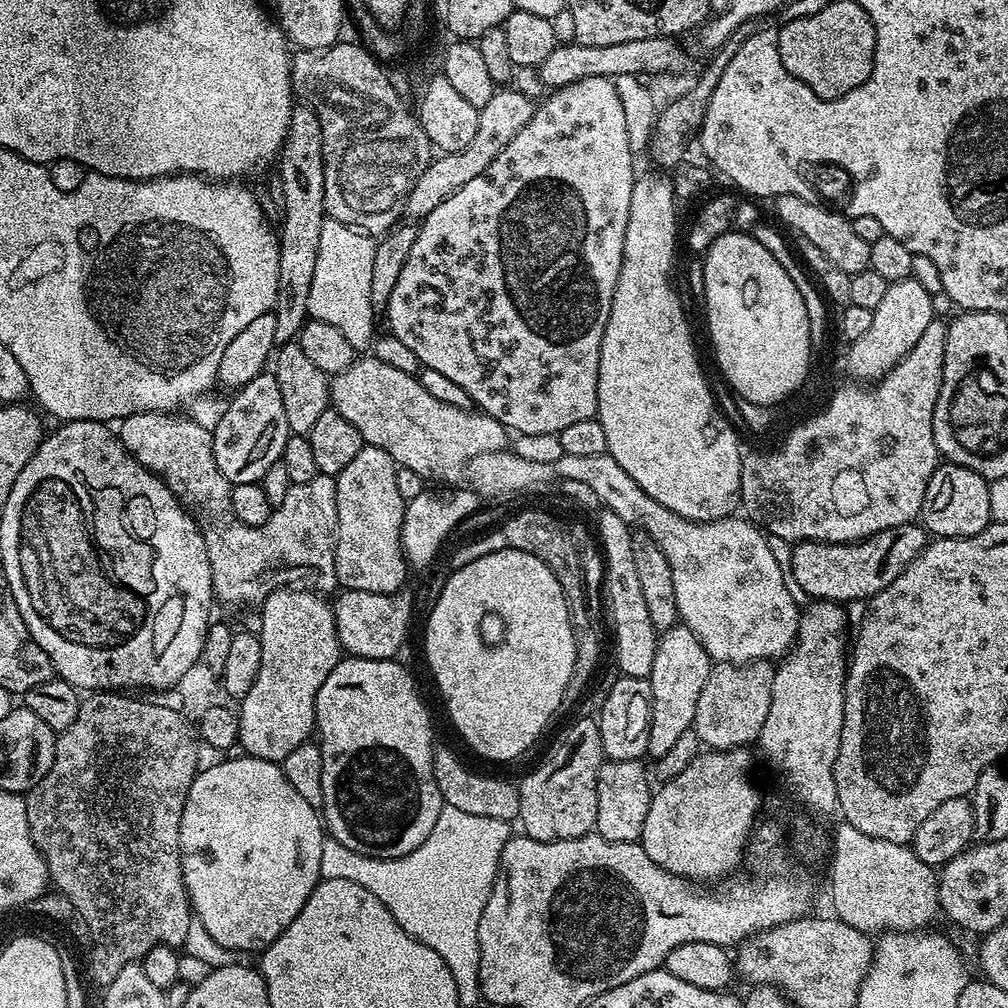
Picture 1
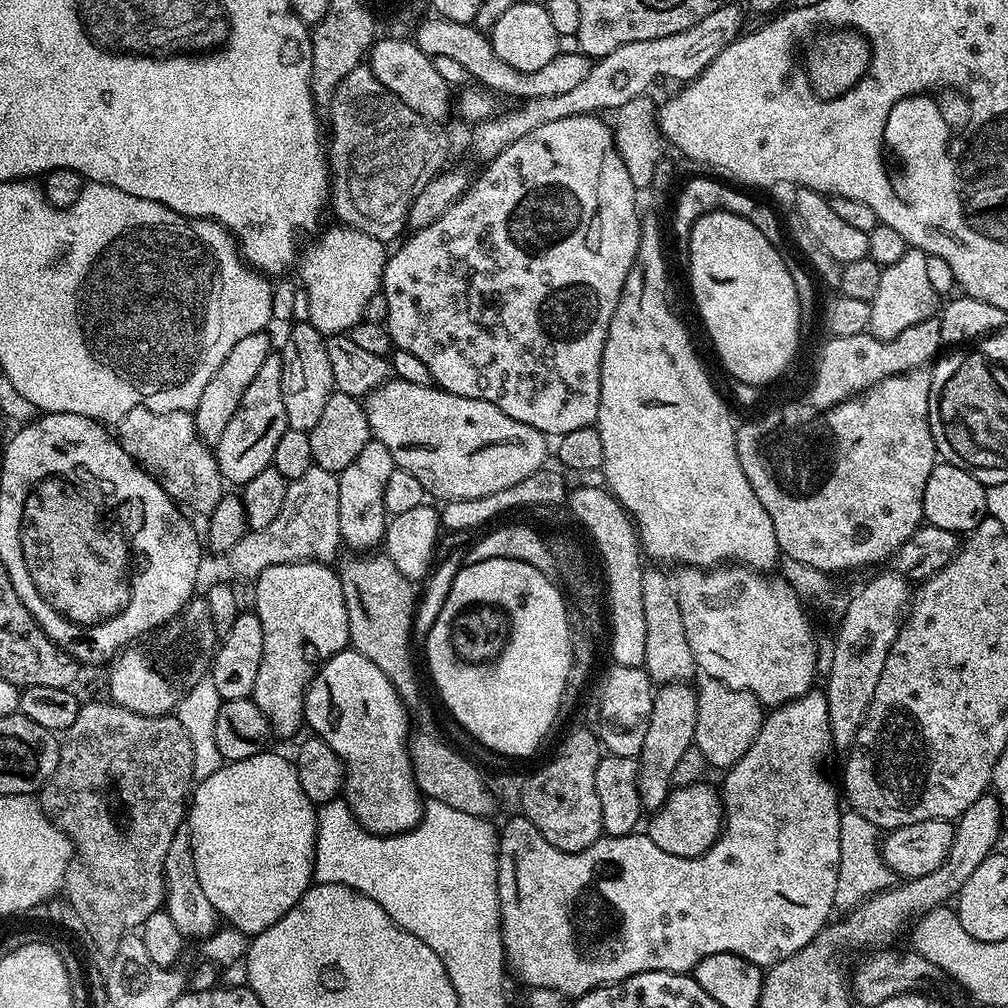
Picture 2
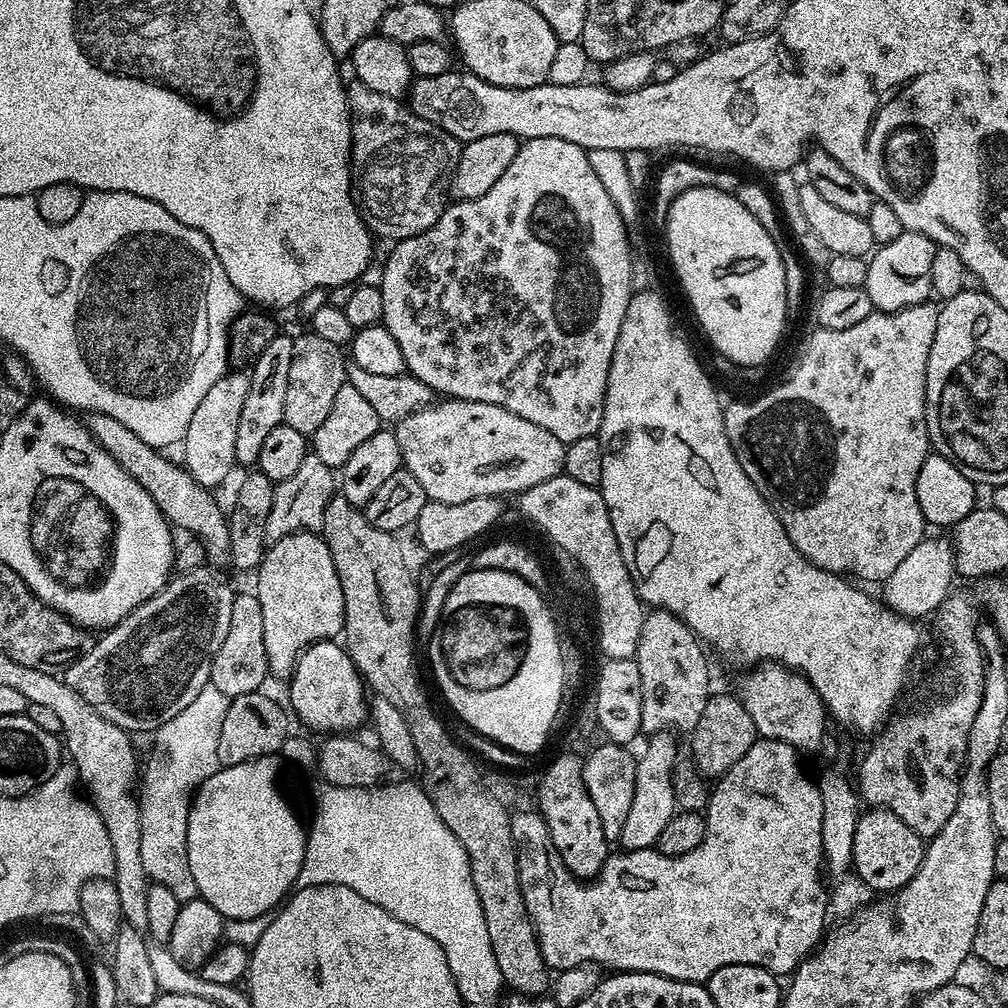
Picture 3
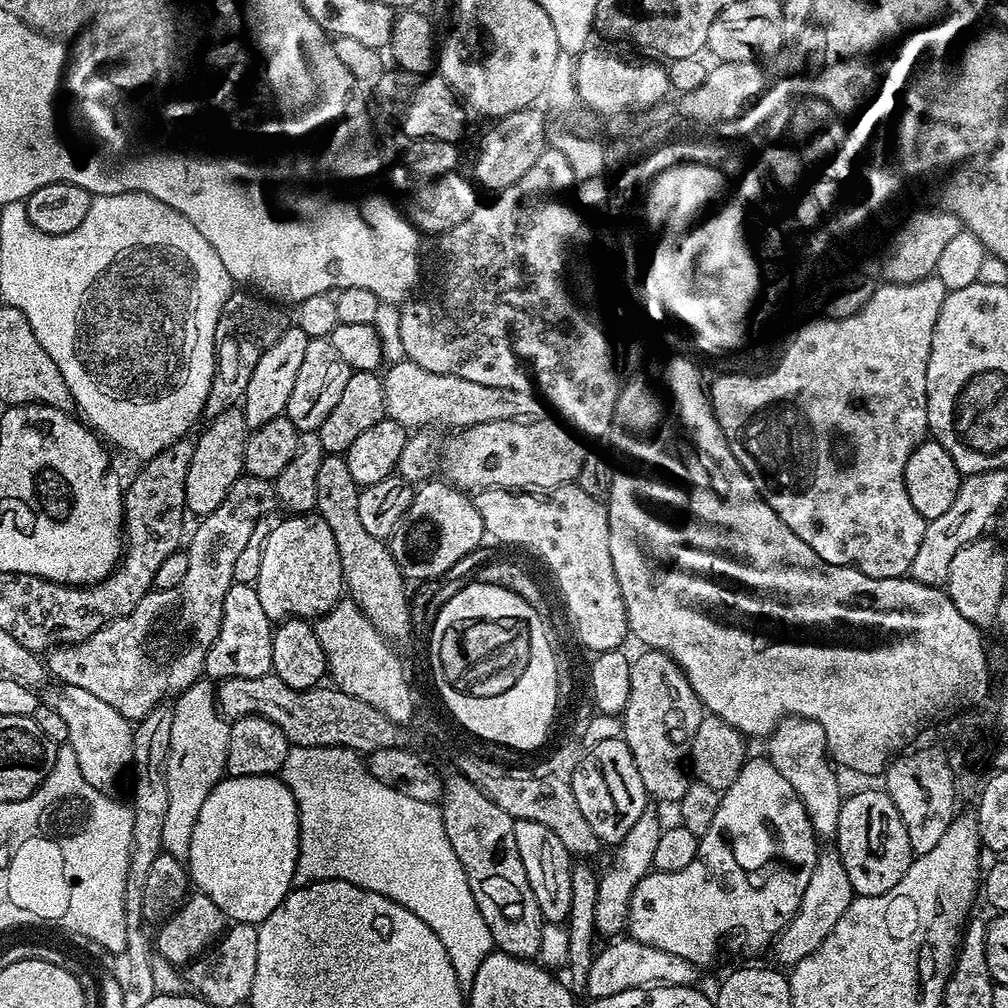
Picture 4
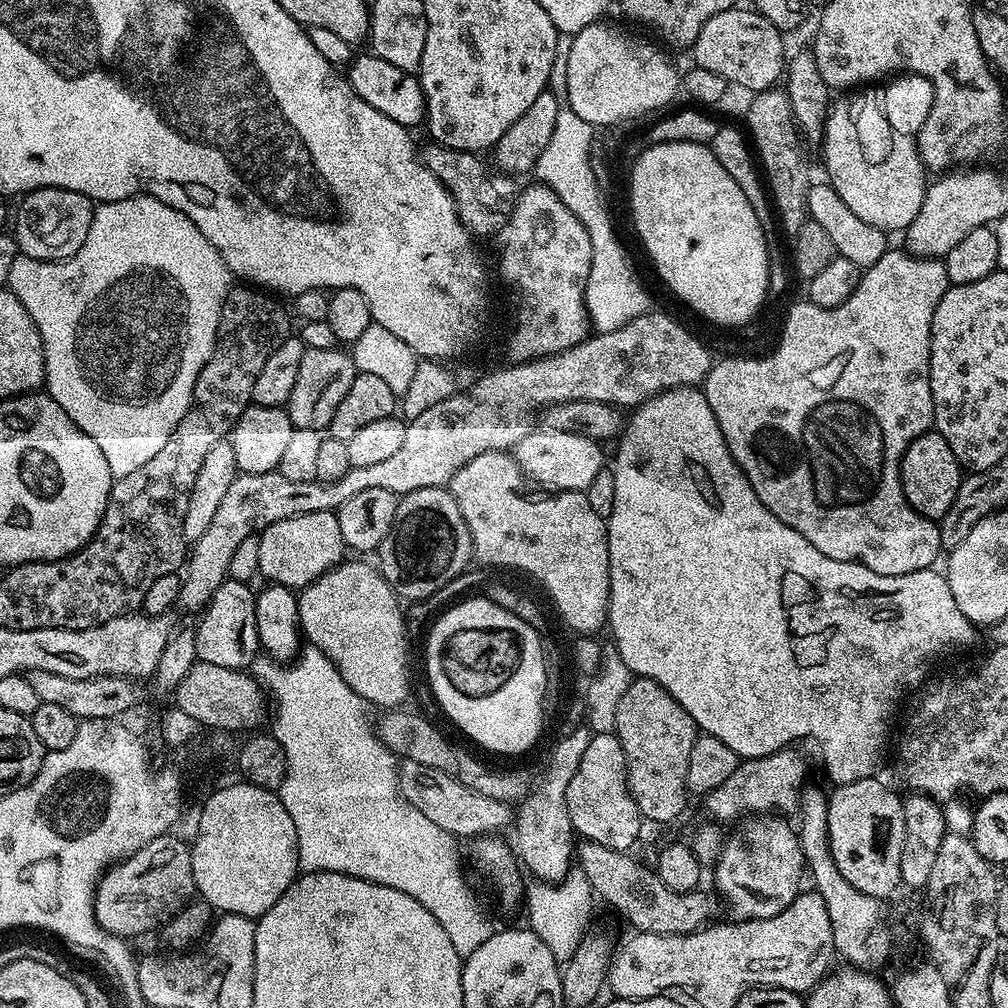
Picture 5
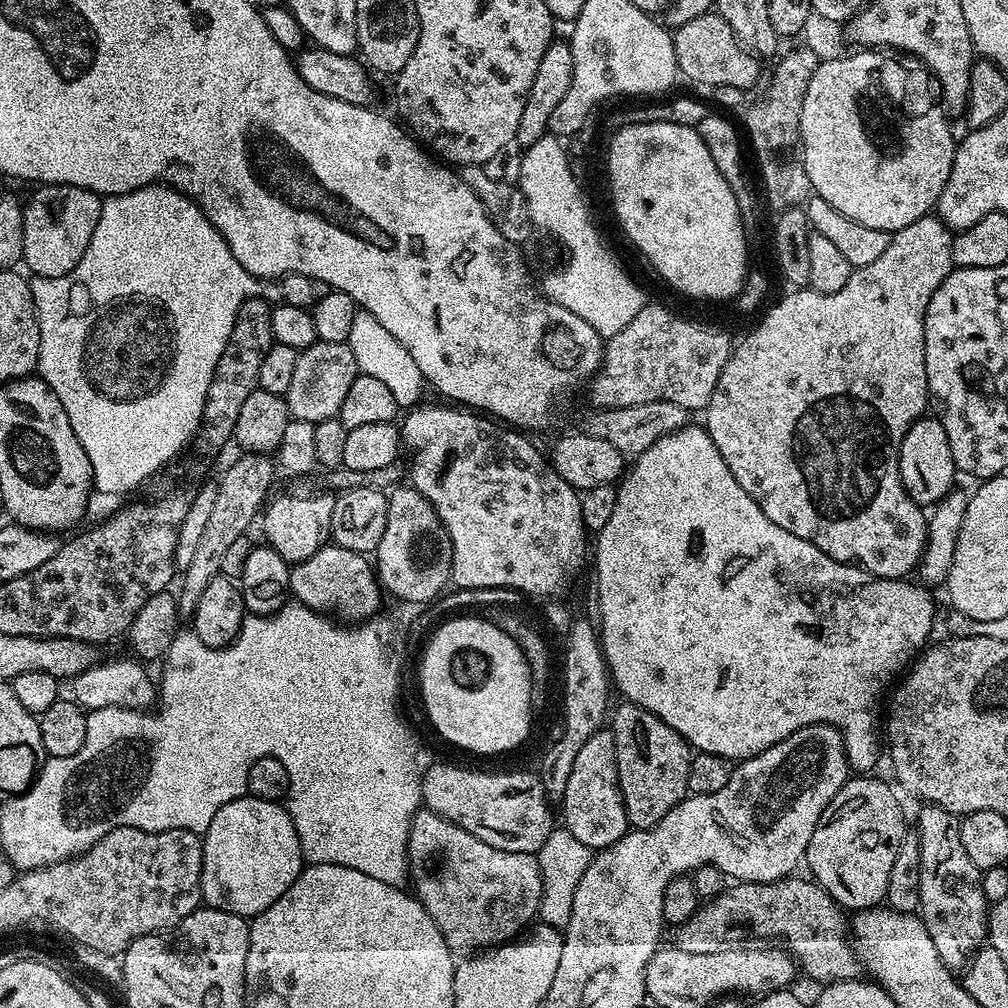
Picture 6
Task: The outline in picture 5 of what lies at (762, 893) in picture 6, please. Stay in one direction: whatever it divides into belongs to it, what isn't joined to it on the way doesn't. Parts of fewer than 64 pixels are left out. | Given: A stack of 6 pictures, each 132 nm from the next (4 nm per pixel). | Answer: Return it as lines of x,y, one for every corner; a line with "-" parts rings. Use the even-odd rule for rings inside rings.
581,839
575,845
574,854
578,860
580,858
578,868
589,880
593,893
613,904
633,924
636,932
685,936
717,919
715,895
707,896
704,890
672,892
662,886
651,867
643,868
628,852
610,850
610,846
598,846
598,842

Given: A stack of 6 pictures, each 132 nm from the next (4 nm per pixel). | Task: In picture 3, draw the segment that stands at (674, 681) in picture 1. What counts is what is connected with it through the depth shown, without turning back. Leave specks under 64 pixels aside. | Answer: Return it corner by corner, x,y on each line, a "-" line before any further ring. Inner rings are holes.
657,732
649,739
652,741
645,746
644,753
639,753
634,774
634,802
630,802
630,810
618,841
623,851
653,847
662,830
666,830
666,822
670,822
670,818
678,811
672,785
672,771
678,759
675,738
672,732

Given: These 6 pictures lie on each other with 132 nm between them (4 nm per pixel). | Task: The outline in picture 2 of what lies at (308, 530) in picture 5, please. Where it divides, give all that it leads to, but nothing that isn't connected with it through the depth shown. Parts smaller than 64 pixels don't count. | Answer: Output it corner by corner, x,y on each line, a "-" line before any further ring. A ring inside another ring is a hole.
303,560
262,570
255,577
254,611
262,622
262,666
251,699
266,714
273,737
292,736
305,727
304,693
316,672
334,654
349,647
346,598
335,567

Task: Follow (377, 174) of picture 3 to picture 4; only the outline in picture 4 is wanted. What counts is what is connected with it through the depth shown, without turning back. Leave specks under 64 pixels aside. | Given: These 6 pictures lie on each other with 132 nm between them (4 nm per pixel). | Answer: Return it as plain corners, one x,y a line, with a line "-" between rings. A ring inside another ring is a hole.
413,139
404,148
404,160
398,161
388,172
393,190
404,199
404,215
421,233
448,232
477,206
477,189
469,177
469,181
464,177
460,169
460,152
456,147
455,143
443,140

